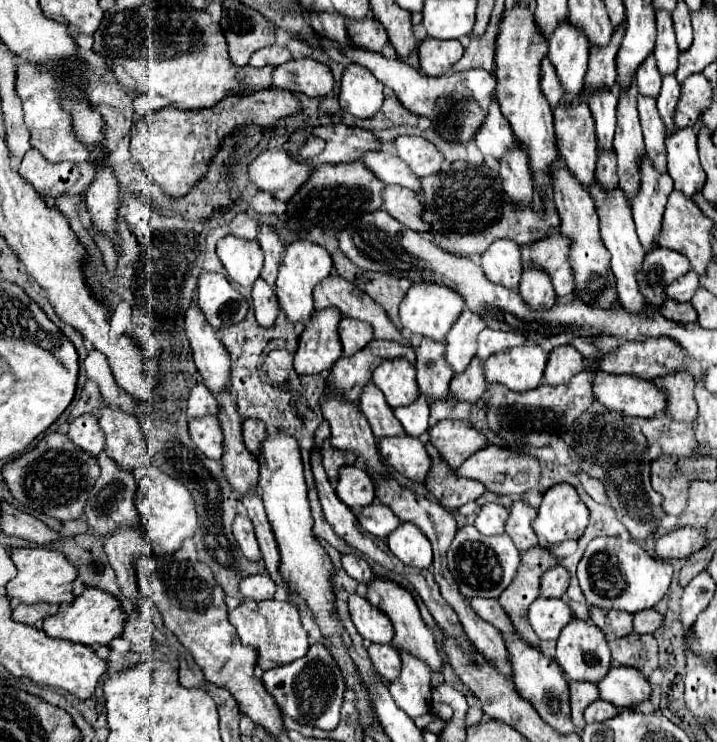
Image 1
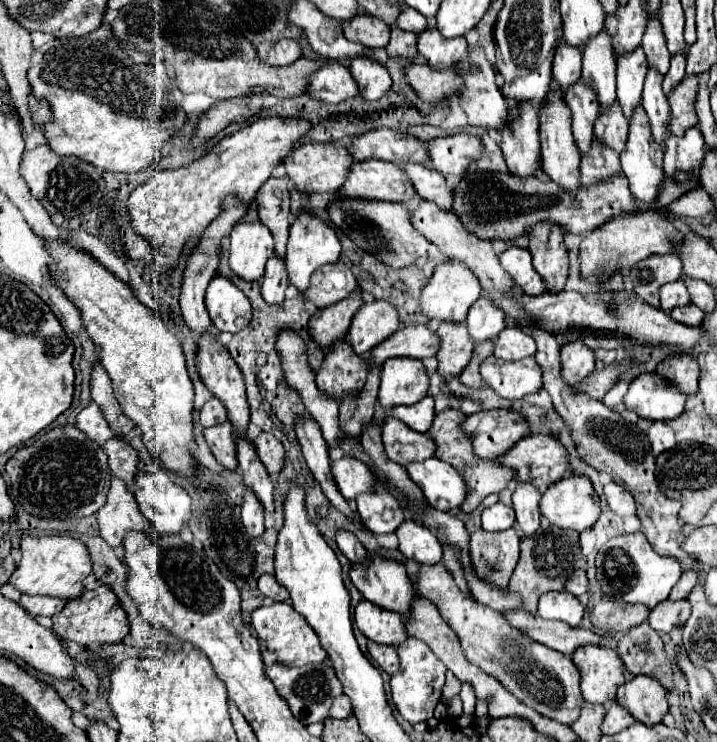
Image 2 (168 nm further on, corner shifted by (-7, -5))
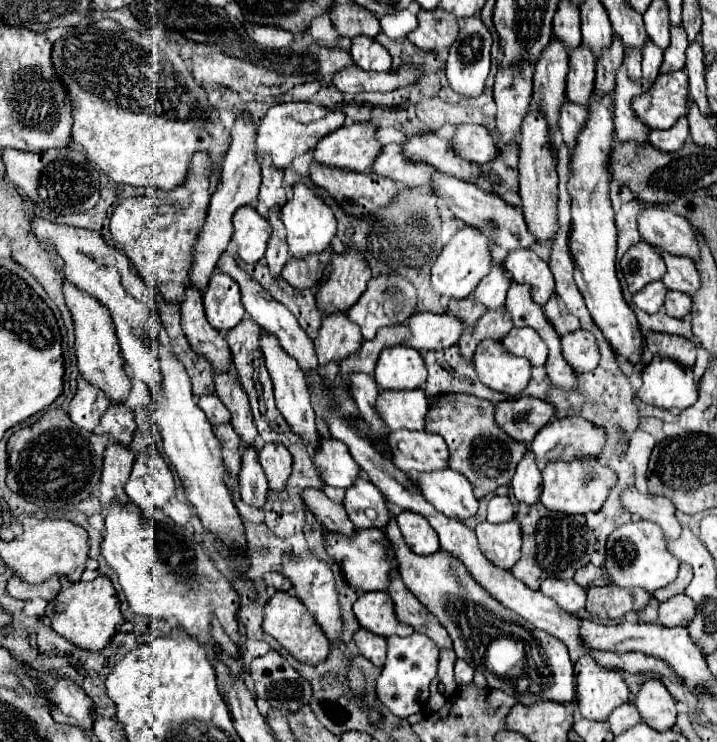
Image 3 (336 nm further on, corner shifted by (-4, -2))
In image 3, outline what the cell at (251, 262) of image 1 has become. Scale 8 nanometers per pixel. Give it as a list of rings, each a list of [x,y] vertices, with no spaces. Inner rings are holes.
[[[243,206],[233,216],[233,242],[237,244],[237,254],[245,264],[257,264],[265,256],[265,246],[271,234],[271,226],[253,206]]]

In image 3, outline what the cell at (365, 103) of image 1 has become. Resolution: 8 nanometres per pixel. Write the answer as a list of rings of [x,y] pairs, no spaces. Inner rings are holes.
[[[357,36],[355,40],[351,40],[349,54],[359,68],[369,68],[375,72],[389,72],[391,70],[389,52],[379,42],[367,40],[367,36]]]

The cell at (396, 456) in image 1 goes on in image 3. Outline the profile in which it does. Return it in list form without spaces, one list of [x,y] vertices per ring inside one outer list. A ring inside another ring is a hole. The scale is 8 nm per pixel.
[[[443,468],[433,472],[419,472],[415,482],[419,484],[427,502],[431,502],[445,516],[461,522],[475,516],[479,502],[475,500],[473,488],[463,474],[451,468]]]

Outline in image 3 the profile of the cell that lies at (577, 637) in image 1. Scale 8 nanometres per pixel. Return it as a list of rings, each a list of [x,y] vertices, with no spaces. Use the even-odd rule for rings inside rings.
[[[581,656],[575,662],[577,704],[581,716],[589,720],[607,720],[609,712],[629,700],[629,688],[621,670],[603,668],[591,656]]]

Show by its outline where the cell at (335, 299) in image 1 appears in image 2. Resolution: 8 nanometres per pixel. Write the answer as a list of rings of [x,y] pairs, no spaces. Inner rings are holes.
[[[332,263],[326,267],[320,267],[312,279],[310,287],[302,291],[304,299],[314,303],[316,307],[330,307],[336,301],[348,297],[358,287],[352,271],[342,263]]]

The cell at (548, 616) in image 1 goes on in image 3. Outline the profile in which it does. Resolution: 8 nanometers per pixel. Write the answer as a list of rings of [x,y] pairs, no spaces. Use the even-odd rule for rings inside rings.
[[[543,580],[541,592],[569,614],[577,614],[585,608],[585,590],[579,588],[573,580]]]

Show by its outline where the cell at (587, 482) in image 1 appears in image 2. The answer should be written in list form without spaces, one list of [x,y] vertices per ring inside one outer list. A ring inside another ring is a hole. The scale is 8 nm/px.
[[[610,483],[604,487],[604,493],[606,493],[608,505],[614,513],[618,513],[620,517],[636,515],[636,503],[634,503],[634,497],[630,495],[630,491],[626,491],[624,487],[620,487],[616,483]]]

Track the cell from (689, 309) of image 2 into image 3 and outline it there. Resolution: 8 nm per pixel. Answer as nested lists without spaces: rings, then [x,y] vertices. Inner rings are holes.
[[[669,292],[665,300],[665,312],[673,318],[685,318],[691,312],[691,298],[683,296],[681,292]]]

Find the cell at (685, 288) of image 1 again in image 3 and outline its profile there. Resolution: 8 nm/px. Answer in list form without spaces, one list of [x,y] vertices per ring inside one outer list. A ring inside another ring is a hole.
[[[657,280],[657,282],[651,282],[647,284],[647,288],[643,288],[641,292],[637,292],[633,296],[633,302],[637,308],[653,314],[653,312],[659,312],[663,308],[663,302],[665,302],[665,296],[667,296],[667,286]]]

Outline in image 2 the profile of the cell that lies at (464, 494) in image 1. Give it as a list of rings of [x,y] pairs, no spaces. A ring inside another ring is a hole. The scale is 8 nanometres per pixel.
[[[444,409],[442,413],[436,413],[434,417],[434,423],[428,431],[428,437],[436,441],[438,445],[438,451],[436,451],[436,457],[450,463],[452,467],[458,469],[458,473],[466,479],[466,485],[468,485],[468,497],[466,501],[462,503],[462,511],[466,513],[472,513],[484,497],[488,497],[490,493],[500,493],[502,489],[506,489],[512,479],[514,479],[514,469],[508,469],[504,465],[500,465],[498,459],[478,459],[474,457],[474,451],[472,451],[472,439],[462,433],[462,421],[466,419],[466,415],[458,409]]]

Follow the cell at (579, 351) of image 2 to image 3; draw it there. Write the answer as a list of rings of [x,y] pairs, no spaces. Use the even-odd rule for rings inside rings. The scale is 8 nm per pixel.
[[[577,330],[561,336],[563,356],[577,374],[589,372],[599,364],[599,348],[595,336],[587,330]]]

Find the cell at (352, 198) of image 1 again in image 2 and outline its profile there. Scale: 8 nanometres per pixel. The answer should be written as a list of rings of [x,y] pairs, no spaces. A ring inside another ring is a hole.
[[[368,159],[352,165],[352,171],[348,173],[344,187],[340,189],[340,195],[406,203],[416,193],[402,167],[378,159]]]

